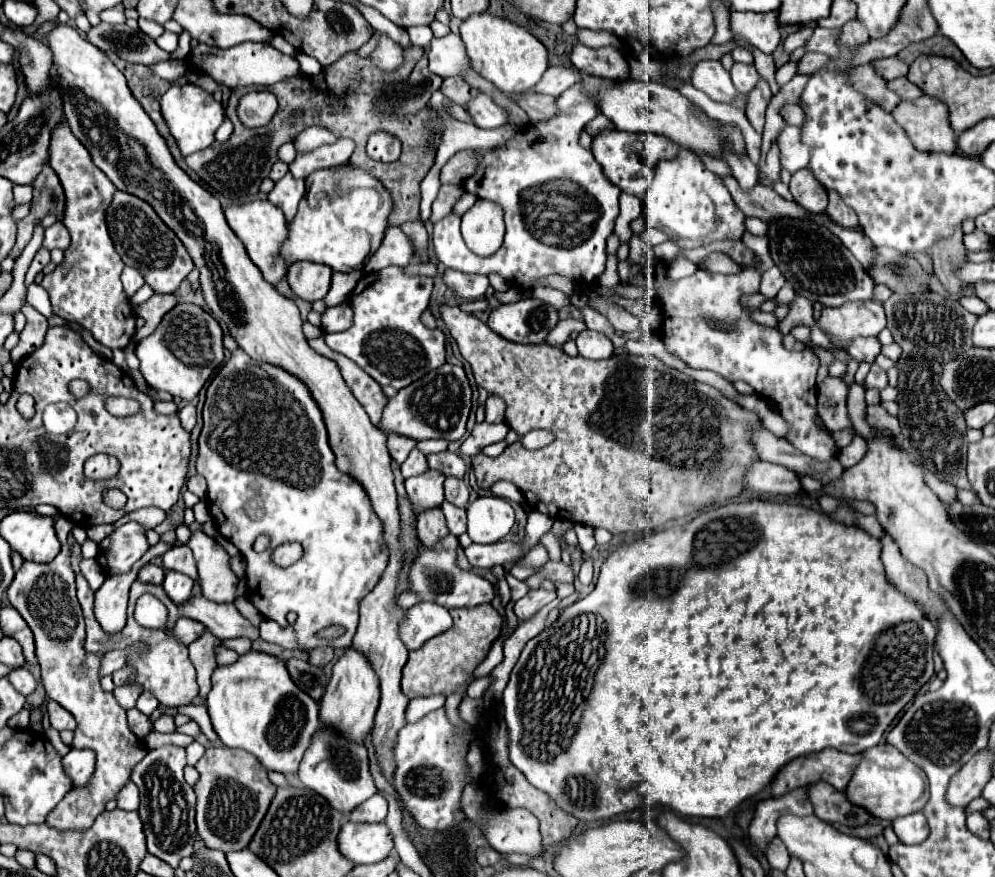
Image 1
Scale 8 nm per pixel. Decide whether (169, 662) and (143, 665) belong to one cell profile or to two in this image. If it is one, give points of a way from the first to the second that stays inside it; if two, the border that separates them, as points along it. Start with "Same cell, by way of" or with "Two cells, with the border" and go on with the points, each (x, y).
Same cell, by way of (151, 671)

